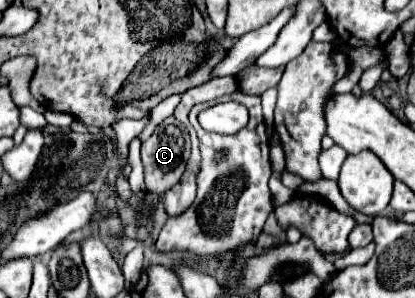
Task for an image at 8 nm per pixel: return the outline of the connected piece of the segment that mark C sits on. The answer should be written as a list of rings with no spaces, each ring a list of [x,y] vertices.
[[[173,116],[165,118],[157,126],[153,136],[147,142],[141,144],[141,162],[143,162],[143,168],[145,168],[147,192],[163,196],[169,188],[173,188],[181,180],[181,176],[185,172],[189,152],[191,152],[191,140],[189,140],[187,128],[179,120],[175,120]]]

